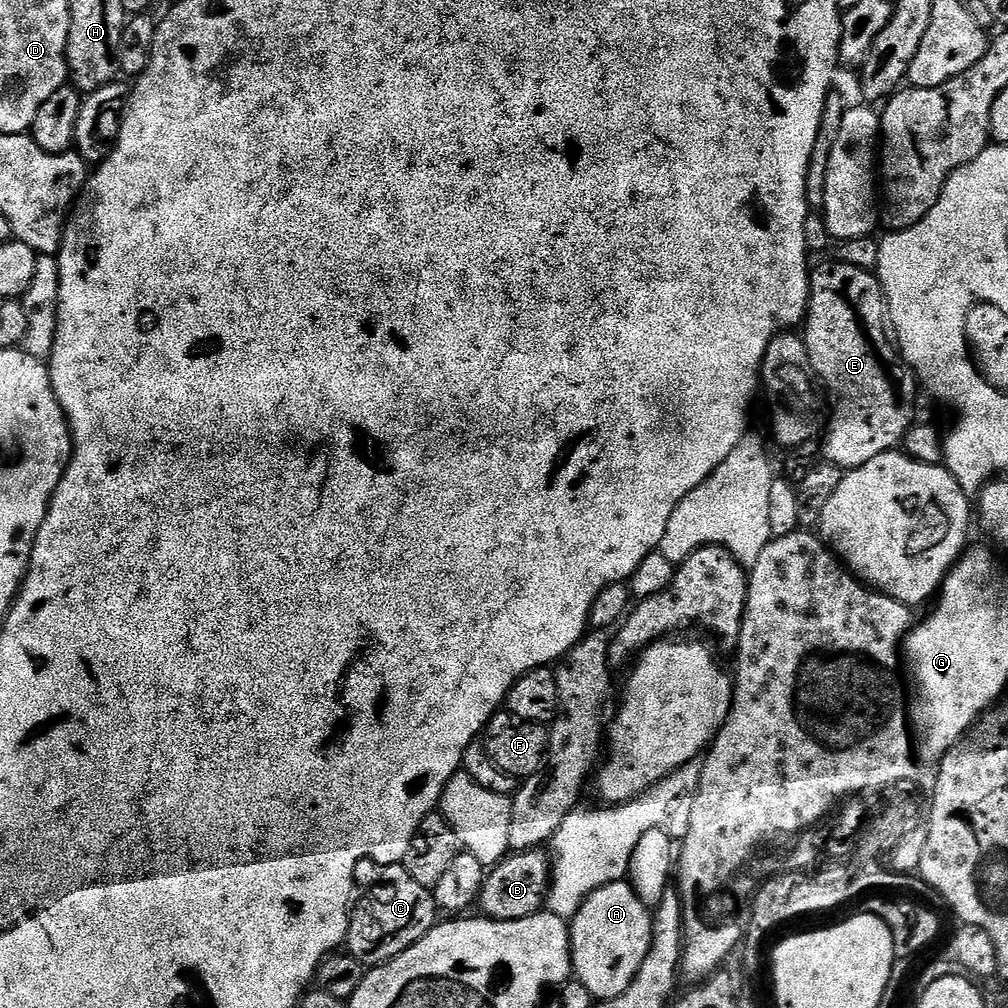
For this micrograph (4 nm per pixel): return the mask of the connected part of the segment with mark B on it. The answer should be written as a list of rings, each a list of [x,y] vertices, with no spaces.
[[[532,848],[529,852],[512,852],[485,875],[478,908],[490,920],[521,920],[533,916],[545,907],[551,875],[552,866],[547,851]]]

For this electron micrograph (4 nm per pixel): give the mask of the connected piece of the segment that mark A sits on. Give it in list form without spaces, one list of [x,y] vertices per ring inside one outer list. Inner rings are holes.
[[[619,880],[610,886],[602,886],[586,898],[582,910],[570,921],[570,939],[572,941],[572,967],[575,979],[597,1001],[613,1000],[622,994],[636,980],[638,970],[652,945],[652,912],[649,905],[642,903],[640,895],[632,889],[631,883]]]

